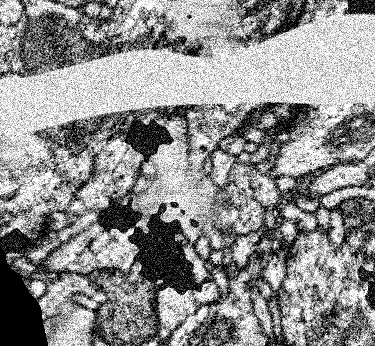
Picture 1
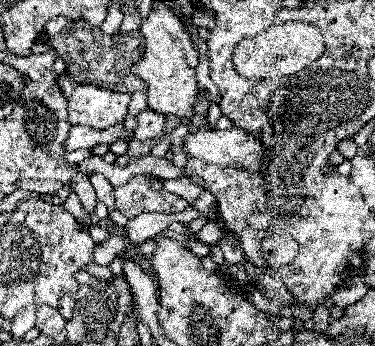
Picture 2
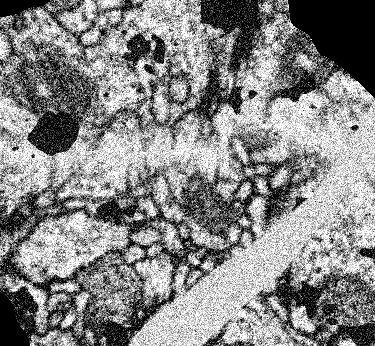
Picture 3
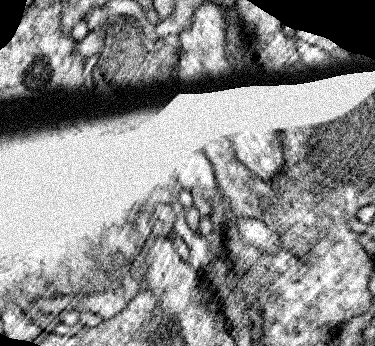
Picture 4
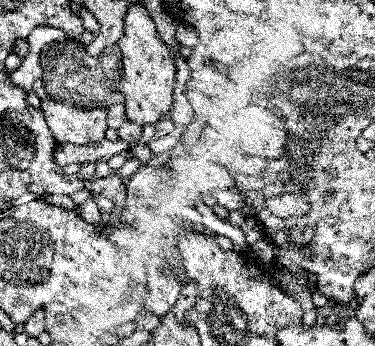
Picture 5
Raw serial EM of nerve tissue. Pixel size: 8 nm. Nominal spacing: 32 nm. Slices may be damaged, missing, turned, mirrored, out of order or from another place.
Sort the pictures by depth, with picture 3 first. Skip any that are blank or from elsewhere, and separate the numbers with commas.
3, 4, 5, 1, 2

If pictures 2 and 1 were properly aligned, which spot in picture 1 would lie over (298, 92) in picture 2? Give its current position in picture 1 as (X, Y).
(64, 129)

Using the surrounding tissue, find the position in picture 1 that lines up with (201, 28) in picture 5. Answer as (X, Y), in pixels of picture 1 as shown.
(44, 210)

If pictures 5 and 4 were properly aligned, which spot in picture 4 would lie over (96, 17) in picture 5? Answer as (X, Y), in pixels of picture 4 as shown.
(169, 0)

